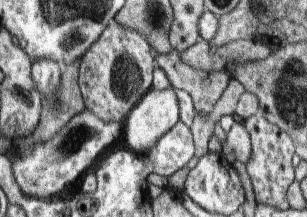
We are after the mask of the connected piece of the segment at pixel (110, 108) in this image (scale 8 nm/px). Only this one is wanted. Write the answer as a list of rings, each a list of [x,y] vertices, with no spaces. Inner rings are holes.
[[[112,20],[81,59],[79,84],[85,110],[96,114],[100,120],[122,122],[150,90],[154,68],[156,62],[150,54],[150,42],[146,37]]]

